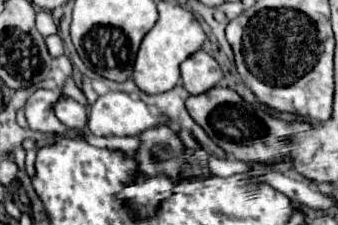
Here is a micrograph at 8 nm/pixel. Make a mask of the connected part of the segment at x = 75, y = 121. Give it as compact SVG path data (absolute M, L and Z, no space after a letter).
M69 96L55 104L55 114L69 130L81 130L87 124L87 110Z

